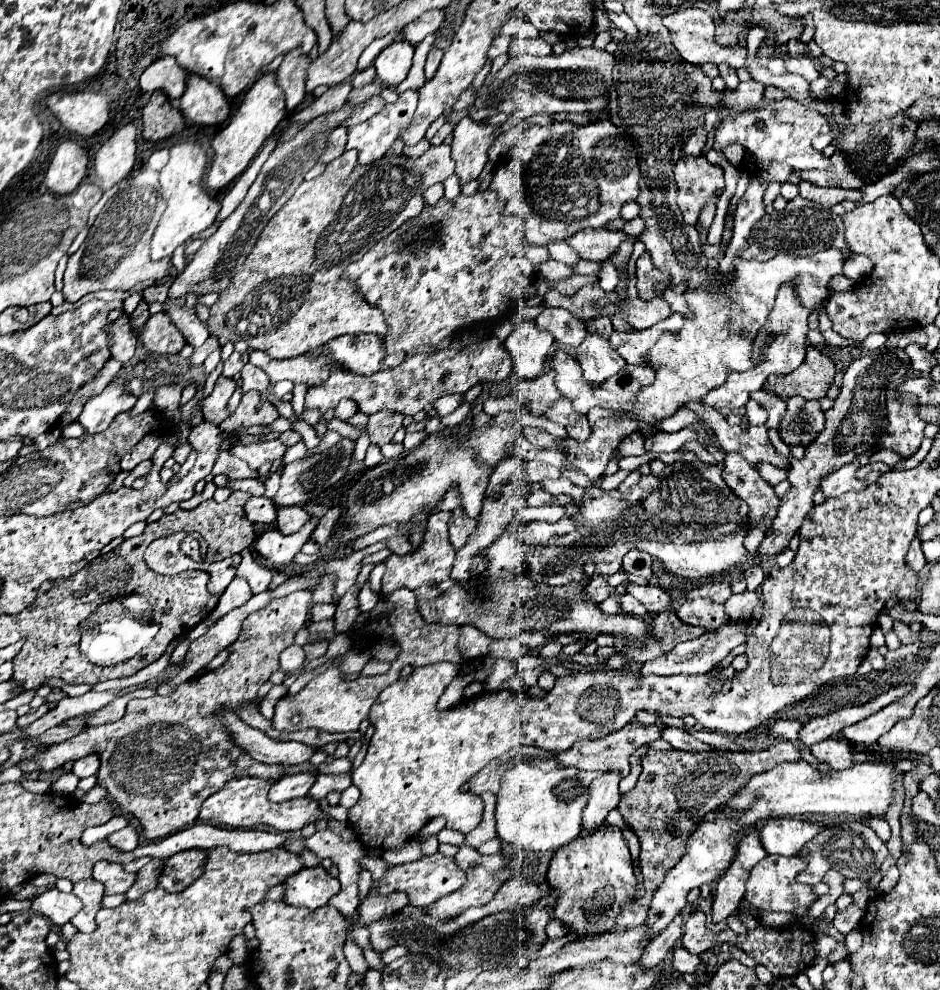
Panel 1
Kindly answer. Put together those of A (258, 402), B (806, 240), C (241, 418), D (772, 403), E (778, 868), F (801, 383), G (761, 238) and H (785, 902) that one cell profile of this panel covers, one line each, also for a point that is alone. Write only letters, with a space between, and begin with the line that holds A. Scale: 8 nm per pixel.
A C
B G
D
E H
F

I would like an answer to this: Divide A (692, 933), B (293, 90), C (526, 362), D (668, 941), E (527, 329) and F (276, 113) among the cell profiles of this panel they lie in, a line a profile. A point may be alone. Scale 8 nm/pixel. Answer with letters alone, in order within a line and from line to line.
A
B
C E
D
F

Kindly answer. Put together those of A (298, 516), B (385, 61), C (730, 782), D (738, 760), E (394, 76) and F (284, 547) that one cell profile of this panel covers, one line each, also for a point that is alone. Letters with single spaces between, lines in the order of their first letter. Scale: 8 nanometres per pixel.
A
B E
C D
F

